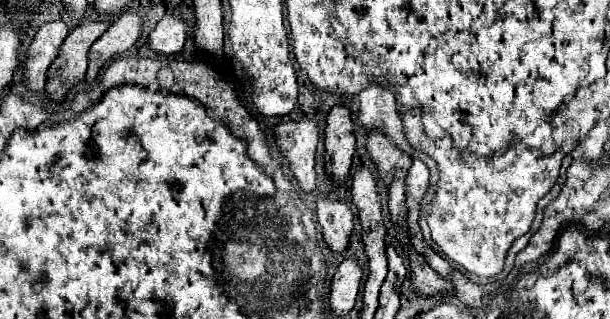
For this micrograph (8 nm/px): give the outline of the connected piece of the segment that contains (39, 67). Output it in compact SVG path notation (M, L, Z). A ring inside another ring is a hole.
M47 22L37 30L37 36L27 50L25 80L23 80L23 84L31 92L43 90L47 80L47 70L55 60L67 34L69 34L69 28L63 22Z

